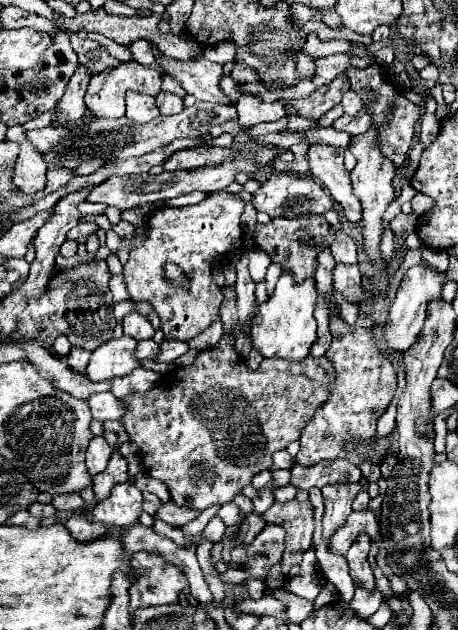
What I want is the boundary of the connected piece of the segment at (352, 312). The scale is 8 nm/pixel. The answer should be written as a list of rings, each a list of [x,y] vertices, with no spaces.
[[[335,289],[333,296],[337,305],[341,309],[341,315],[348,325],[354,325],[358,319],[358,308],[355,304],[346,300],[346,298]]]

